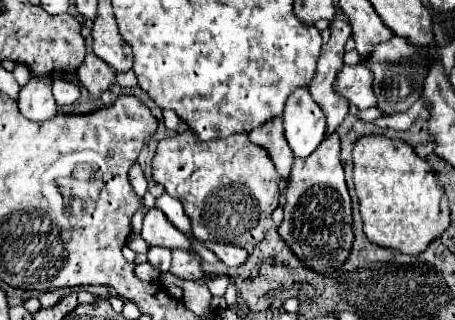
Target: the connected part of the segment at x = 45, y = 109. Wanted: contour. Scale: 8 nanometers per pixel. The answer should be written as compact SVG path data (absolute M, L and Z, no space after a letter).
M31 78L25 88L19 92L19 110L25 118L33 122L51 120L59 106L51 94L51 78Z

